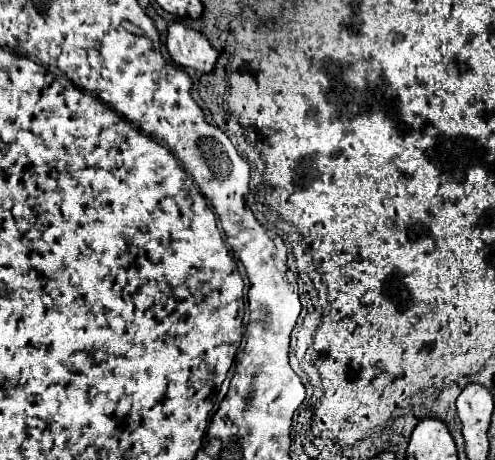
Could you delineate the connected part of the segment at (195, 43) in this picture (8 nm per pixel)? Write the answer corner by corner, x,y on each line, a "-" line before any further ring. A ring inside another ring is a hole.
172,22
168,26
166,48
176,64
198,72
212,72
218,58
218,50
210,44
210,40
184,22

